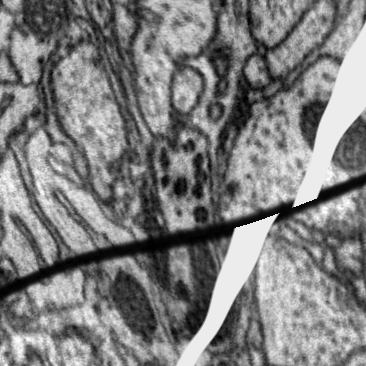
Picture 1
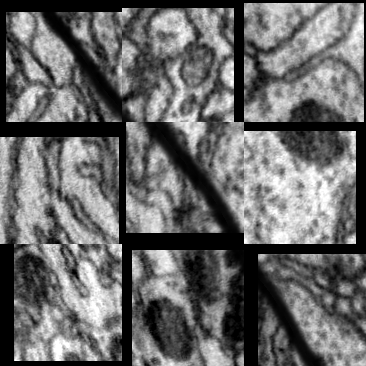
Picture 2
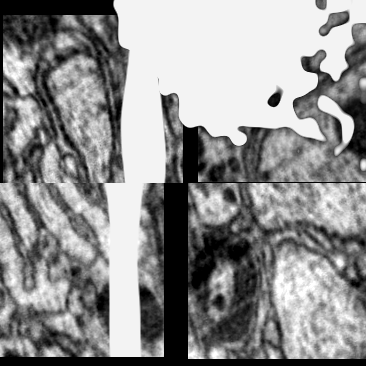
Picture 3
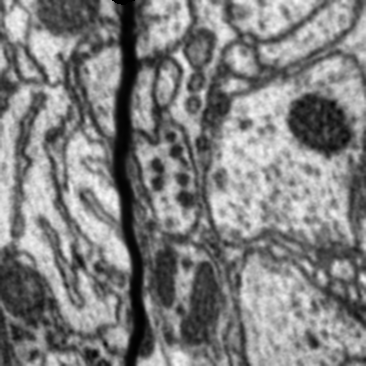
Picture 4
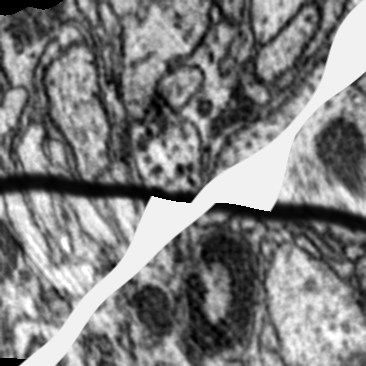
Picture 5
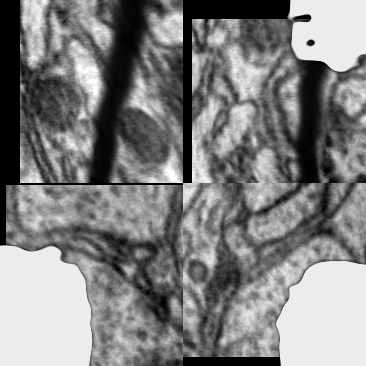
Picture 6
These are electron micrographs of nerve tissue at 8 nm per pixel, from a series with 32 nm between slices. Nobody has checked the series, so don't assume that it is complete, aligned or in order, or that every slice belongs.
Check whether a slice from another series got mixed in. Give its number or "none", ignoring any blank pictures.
none

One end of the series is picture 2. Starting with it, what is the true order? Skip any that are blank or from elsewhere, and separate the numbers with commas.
2, 4, 1, 3, 6, 5

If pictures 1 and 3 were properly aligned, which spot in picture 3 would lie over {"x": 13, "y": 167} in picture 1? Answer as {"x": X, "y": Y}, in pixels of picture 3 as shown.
{"x": 29, "y": 182}

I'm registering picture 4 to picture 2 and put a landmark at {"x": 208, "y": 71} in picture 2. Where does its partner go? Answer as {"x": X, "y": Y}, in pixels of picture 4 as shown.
{"x": 211, "y": 54}

